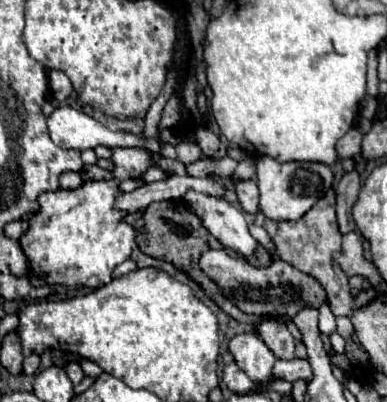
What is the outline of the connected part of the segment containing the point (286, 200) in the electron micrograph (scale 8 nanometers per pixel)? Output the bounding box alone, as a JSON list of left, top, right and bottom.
[256,156,334,220]

